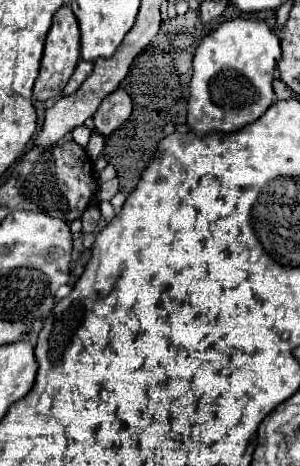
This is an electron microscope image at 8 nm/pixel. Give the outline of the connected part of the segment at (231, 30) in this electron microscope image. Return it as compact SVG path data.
M229 20L203 38L193 58L187 126L193 134L231 134L259 120L275 102L273 72L281 58L279 38L265 22Z

